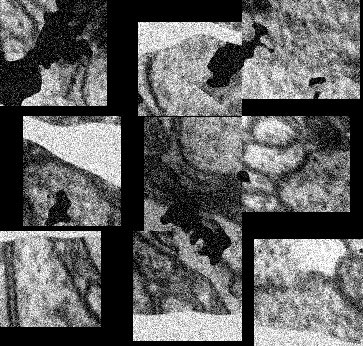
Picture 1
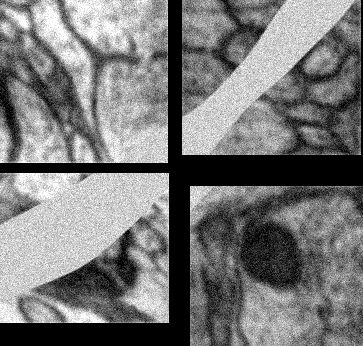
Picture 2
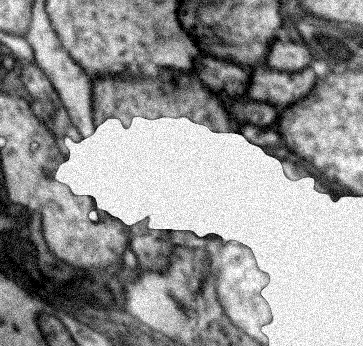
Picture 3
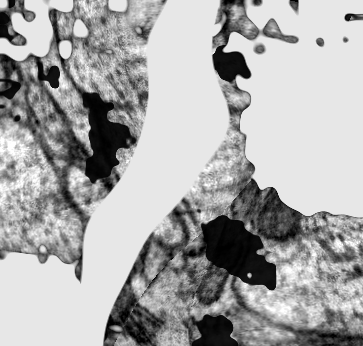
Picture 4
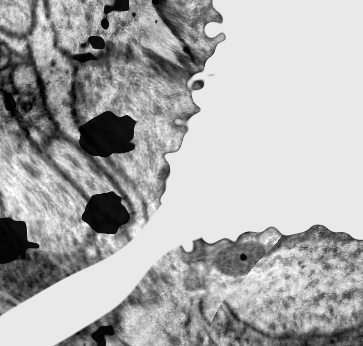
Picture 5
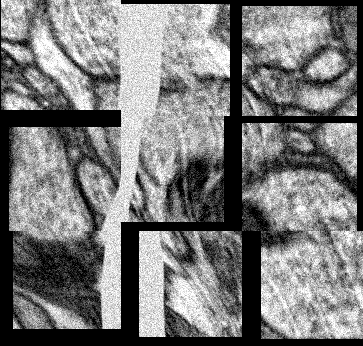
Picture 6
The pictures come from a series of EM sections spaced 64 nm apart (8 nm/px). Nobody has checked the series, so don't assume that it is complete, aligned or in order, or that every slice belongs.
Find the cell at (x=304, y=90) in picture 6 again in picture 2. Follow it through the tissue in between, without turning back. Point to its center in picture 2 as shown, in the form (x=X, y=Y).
(x=344, y=87)

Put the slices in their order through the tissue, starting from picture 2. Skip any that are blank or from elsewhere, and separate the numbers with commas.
2, 4, 6, 1, 3, 5

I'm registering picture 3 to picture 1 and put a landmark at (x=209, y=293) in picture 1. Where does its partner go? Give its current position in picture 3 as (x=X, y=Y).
(x=41, y=82)

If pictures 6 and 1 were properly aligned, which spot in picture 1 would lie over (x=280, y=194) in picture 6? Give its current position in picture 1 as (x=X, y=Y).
(x=46, y=189)

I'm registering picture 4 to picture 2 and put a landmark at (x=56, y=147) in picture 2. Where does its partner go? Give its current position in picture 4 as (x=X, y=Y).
(x=43, y=181)

